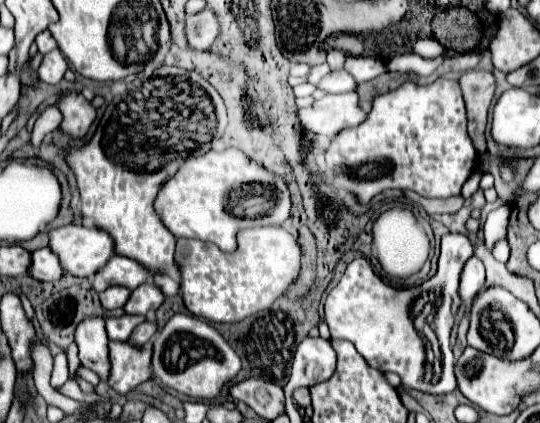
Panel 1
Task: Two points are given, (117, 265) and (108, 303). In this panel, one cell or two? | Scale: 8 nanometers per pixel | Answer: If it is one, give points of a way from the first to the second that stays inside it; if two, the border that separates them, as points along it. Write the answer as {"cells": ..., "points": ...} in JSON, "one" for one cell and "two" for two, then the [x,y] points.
{"cells":"two","points":[[99,293],[115,285],[129,288],[131,291]]}

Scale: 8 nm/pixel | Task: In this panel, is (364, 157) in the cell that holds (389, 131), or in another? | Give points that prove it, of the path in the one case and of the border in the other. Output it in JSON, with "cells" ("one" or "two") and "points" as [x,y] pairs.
{"cells":"one","points":[[376,140]]}

